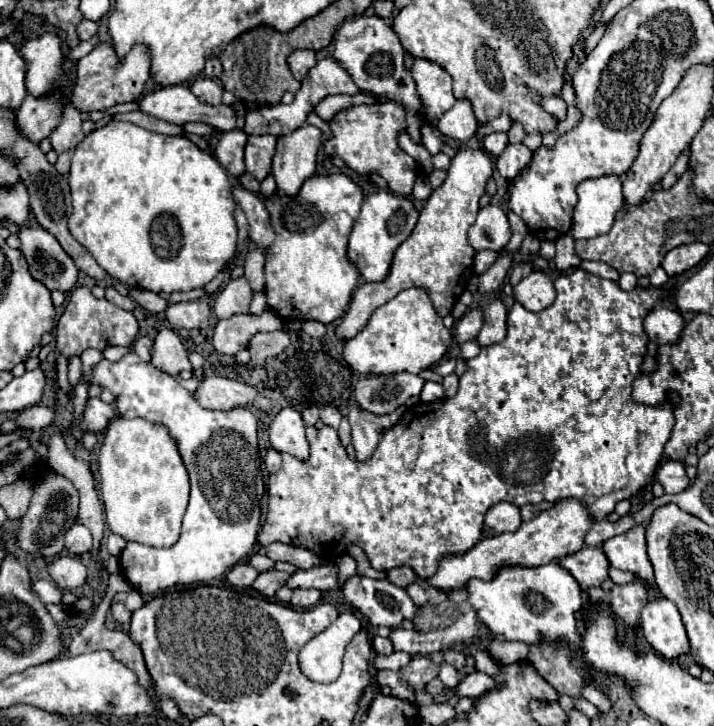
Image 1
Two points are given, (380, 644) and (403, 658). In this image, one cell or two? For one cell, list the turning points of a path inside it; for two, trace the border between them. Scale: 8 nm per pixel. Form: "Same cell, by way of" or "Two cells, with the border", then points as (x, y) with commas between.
Two cells, with the border (375, 655), (387, 656), (391, 655), (391, 653), (394, 653), (394, 651)

